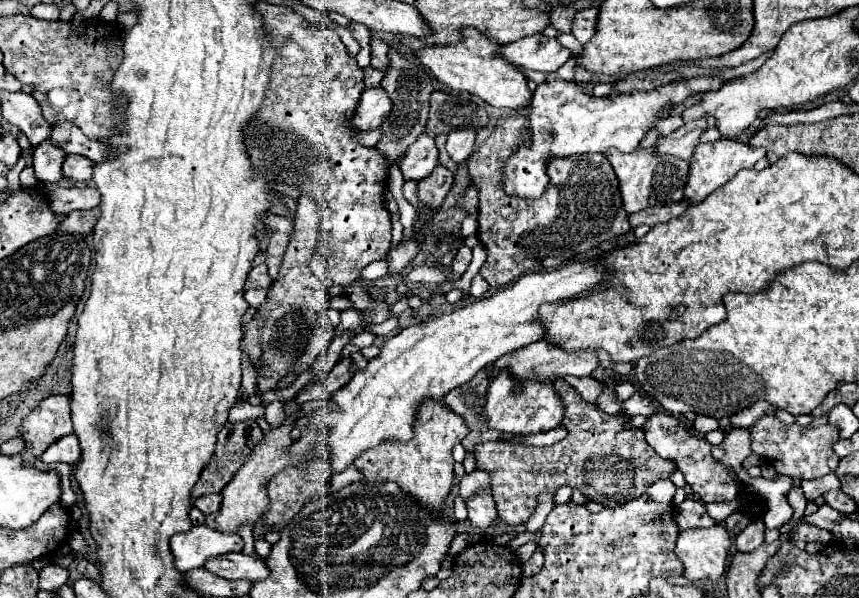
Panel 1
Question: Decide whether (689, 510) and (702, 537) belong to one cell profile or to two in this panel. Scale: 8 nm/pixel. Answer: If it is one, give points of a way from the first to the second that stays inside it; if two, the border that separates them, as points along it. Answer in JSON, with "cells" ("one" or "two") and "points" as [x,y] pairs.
{"cells":"two","points":[[680,531],[697,528],[710,528],[711,526],[714,526],[716,523]]}

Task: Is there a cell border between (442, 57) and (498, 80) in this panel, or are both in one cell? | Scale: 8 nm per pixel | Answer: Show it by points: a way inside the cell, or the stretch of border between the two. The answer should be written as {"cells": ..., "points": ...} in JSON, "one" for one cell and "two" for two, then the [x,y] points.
{"cells":"one","points":[[484,68]]}

